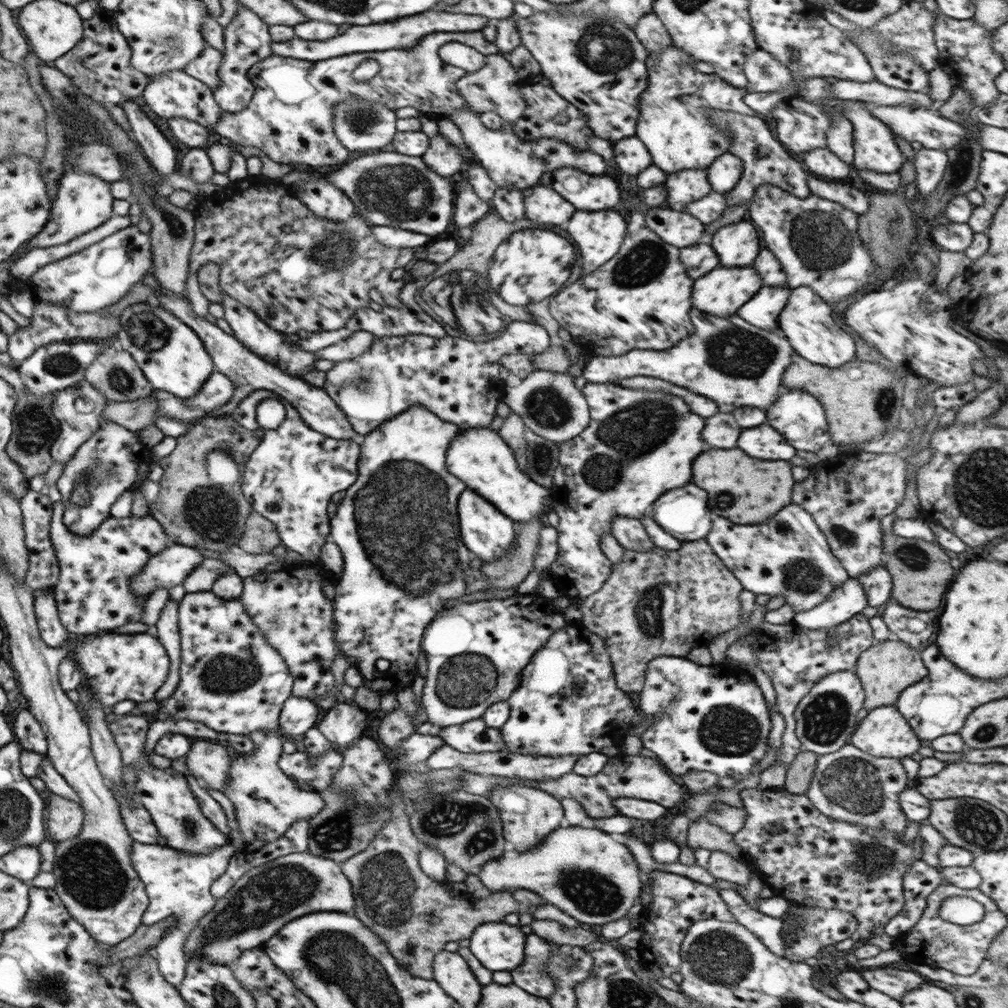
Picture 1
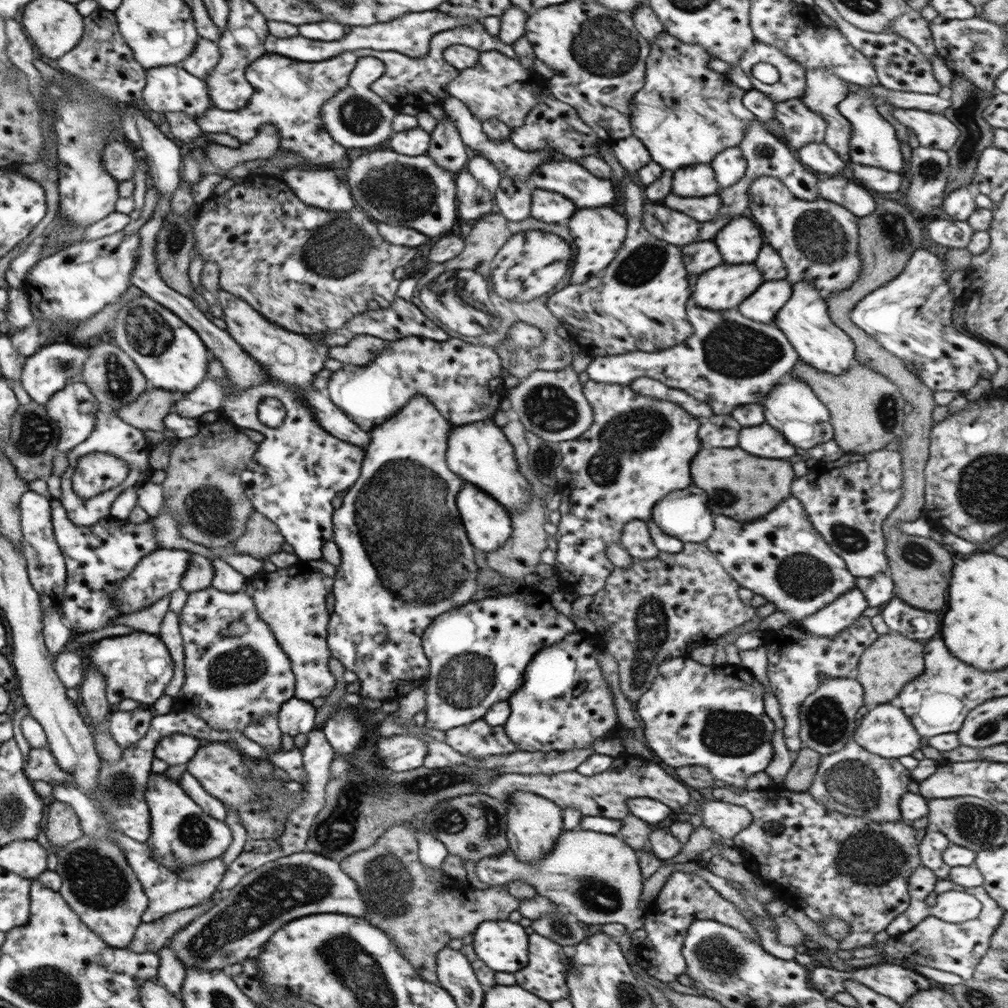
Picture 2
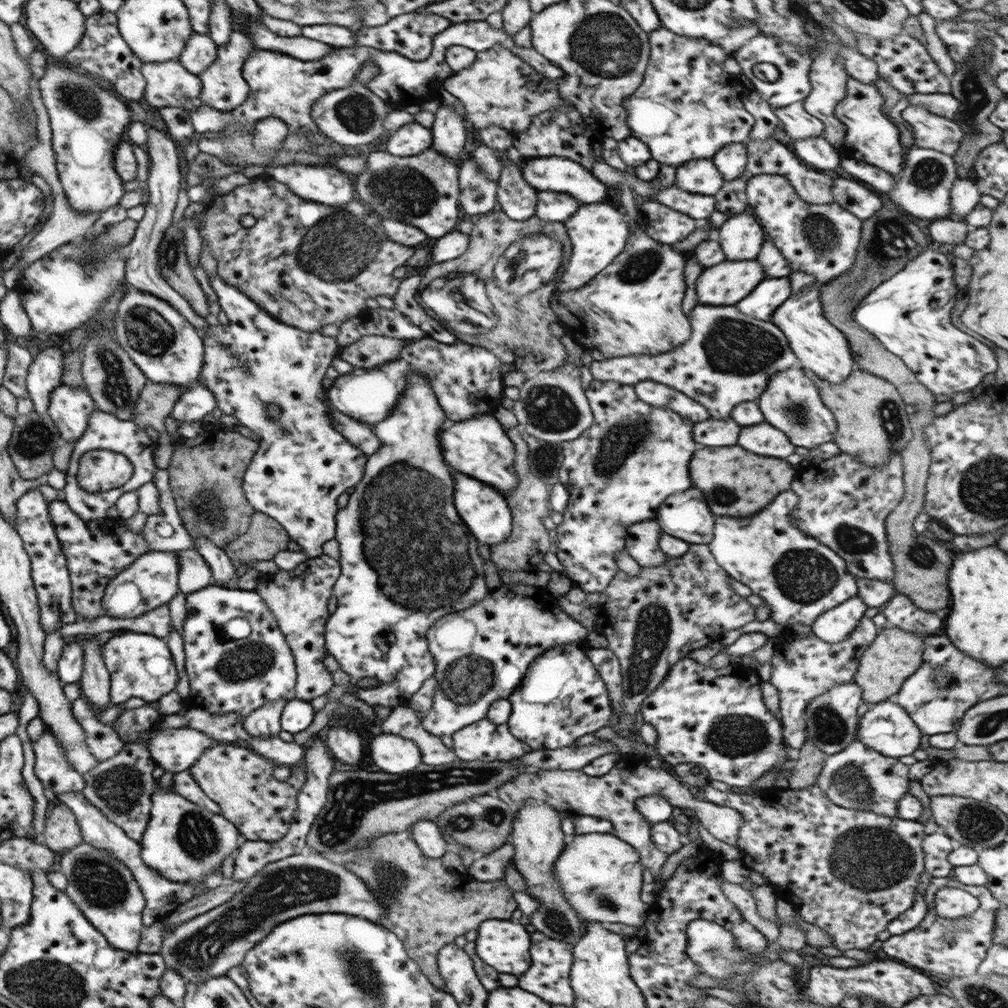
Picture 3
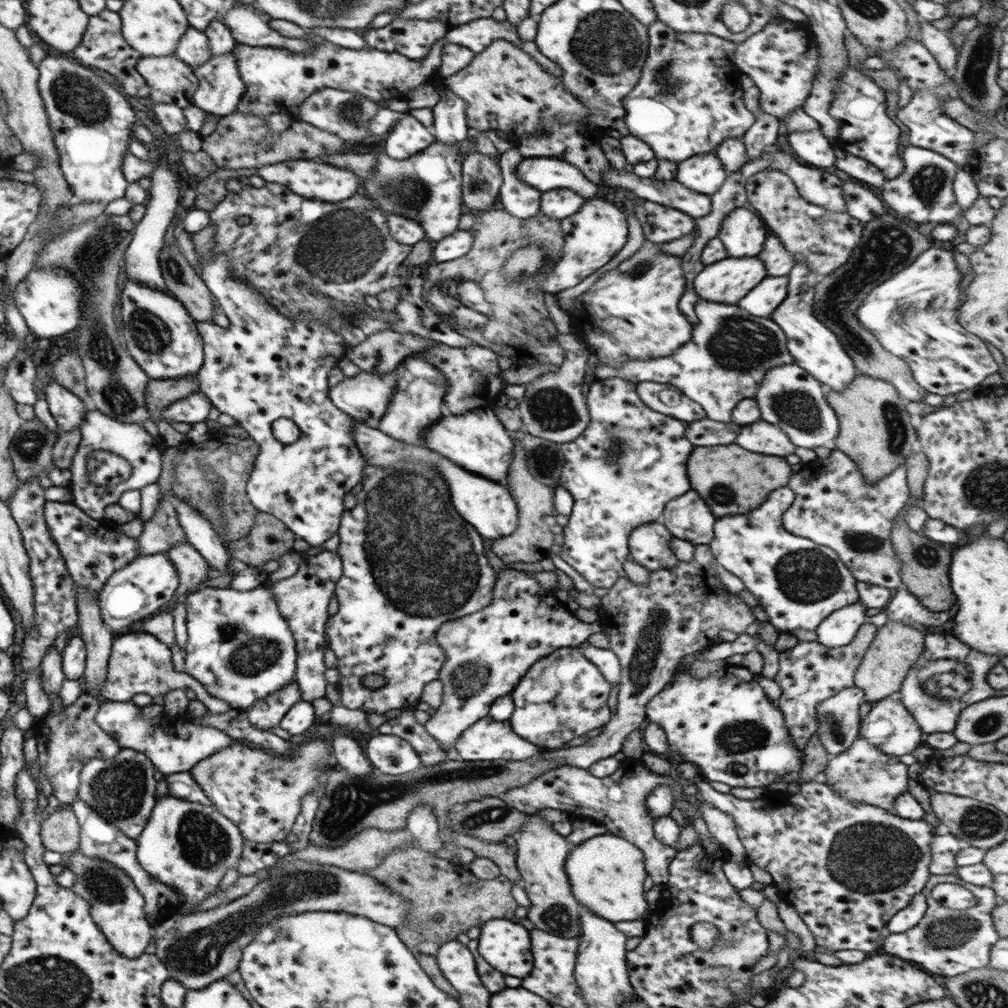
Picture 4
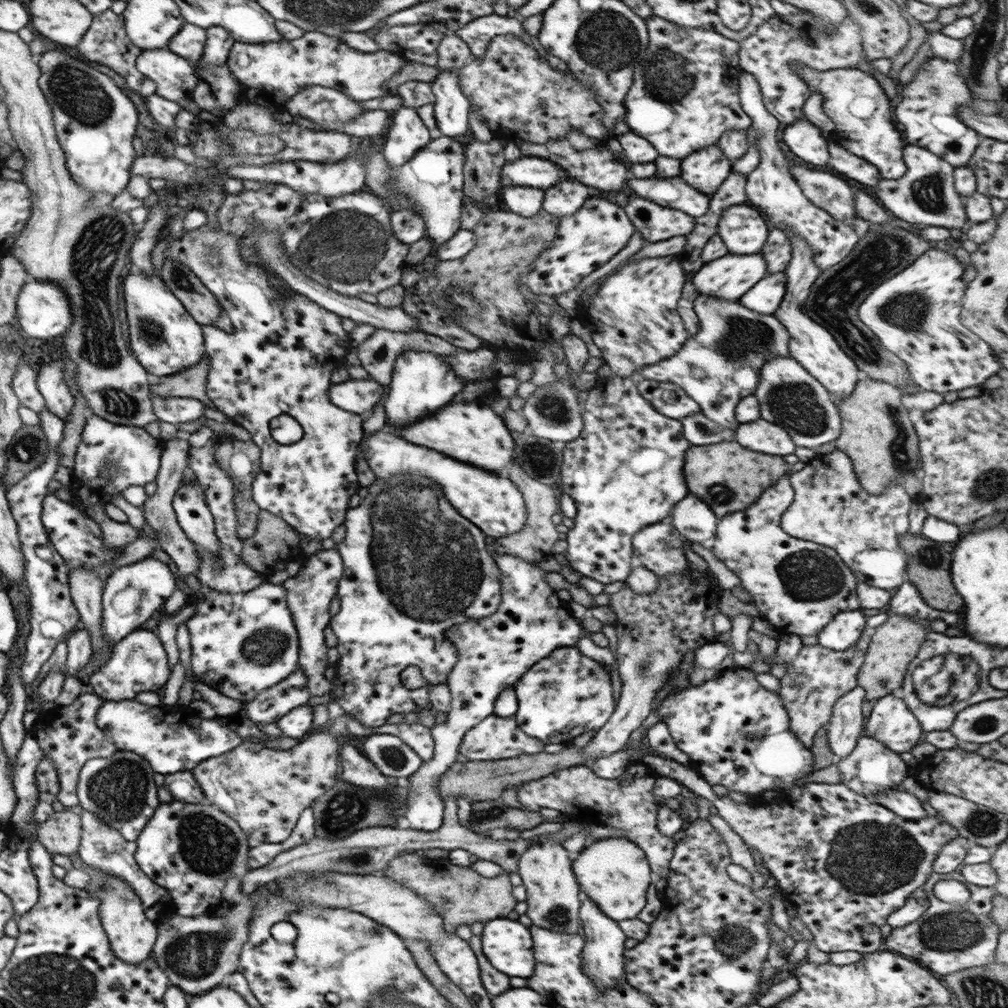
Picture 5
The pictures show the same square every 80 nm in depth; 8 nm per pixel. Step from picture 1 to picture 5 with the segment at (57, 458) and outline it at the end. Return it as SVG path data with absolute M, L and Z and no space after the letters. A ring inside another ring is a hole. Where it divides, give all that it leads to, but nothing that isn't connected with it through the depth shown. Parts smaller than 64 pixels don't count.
M51 360L51 362L35 368L37 370L36 387L43 397L45 408L57 418L65 421L73 408L73 396L63 381L63 362Z

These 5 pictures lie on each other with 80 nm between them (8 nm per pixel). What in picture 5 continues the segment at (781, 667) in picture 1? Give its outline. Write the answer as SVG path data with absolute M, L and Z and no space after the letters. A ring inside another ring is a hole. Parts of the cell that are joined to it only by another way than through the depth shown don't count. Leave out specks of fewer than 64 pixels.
M861 631L857 642L845 650L829 650L819 643L801 645L795 658L784 664L785 675L778 679L779 699L789 718L789 731L805 748L811 746L813 736L827 724L835 700L856 686L856 672L864 661L871 631Z

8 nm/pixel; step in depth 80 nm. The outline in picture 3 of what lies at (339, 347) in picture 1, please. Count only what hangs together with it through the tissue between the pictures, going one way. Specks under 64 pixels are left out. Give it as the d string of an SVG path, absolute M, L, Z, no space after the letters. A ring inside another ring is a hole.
M360 336L355 342L342 346L336 358L362 369L377 368L391 360L397 360L399 350L408 340L386 336Z

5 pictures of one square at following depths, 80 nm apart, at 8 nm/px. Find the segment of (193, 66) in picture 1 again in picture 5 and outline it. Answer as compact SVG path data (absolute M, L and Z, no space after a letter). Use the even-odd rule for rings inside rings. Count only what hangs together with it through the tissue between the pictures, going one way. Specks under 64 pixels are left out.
M184 23L166 46L169 52L184 58L193 66L200 61L206 41L206 29Z

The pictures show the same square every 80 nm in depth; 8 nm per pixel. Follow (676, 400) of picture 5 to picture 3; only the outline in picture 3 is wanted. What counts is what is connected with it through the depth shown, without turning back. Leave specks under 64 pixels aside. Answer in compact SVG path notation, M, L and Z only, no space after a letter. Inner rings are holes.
M644 380L636 382L633 388L638 399L645 404L657 408L668 408L688 418L691 422L701 422L701 420L709 418L704 406L670 386L652 380Z

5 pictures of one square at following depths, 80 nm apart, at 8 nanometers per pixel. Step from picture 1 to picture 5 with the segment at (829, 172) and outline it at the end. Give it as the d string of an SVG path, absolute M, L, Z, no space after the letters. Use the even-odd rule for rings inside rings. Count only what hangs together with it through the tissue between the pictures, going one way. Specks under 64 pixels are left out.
M796 119L790 125L783 126L781 138L785 146L803 162L813 166L828 164L828 138L807 120Z

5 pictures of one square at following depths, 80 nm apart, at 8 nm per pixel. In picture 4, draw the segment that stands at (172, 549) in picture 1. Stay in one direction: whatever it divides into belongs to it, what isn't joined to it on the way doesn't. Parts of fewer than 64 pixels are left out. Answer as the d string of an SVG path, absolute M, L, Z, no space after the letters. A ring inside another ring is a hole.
M163 553L139 555L121 567L105 581L98 594L99 616L114 636L133 630L132 625L152 615L157 608L166 608L167 601L177 588L173 563Z

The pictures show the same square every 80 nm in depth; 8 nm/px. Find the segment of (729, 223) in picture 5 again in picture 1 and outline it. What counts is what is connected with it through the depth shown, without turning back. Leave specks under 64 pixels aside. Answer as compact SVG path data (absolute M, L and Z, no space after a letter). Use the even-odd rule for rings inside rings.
M744 220L719 228L709 246L719 258L721 266L751 266L759 252L759 231Z

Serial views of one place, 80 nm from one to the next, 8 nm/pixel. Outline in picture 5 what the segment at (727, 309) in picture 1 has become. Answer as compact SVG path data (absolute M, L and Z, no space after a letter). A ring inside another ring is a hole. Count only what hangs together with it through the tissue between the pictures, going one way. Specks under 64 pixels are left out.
M727 254L703 264L693 276L693 286L699 294L737 300L761 280L765 272L765 260L759 254Z

